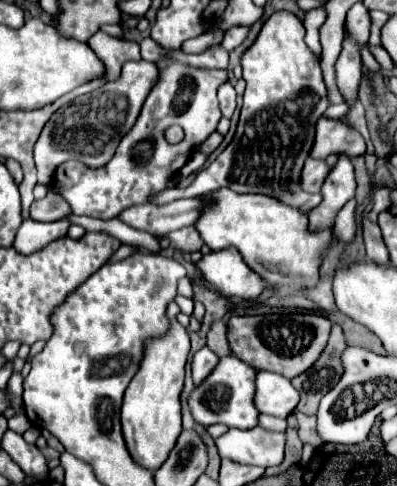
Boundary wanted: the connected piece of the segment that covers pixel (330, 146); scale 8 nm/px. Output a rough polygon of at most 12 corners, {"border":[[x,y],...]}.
{"border":[[339,120],[317,122],[311,158],[366,153],[361,134]]}

